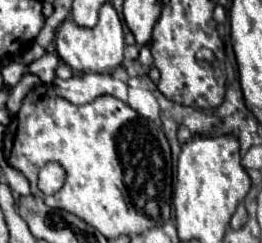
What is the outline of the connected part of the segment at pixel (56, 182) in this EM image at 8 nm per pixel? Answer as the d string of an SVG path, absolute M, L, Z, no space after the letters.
M49 162L47 166L43 166L43 170L39 172L39 188L43 194L53 194L57 192L65 182L65 170L59 164Z

